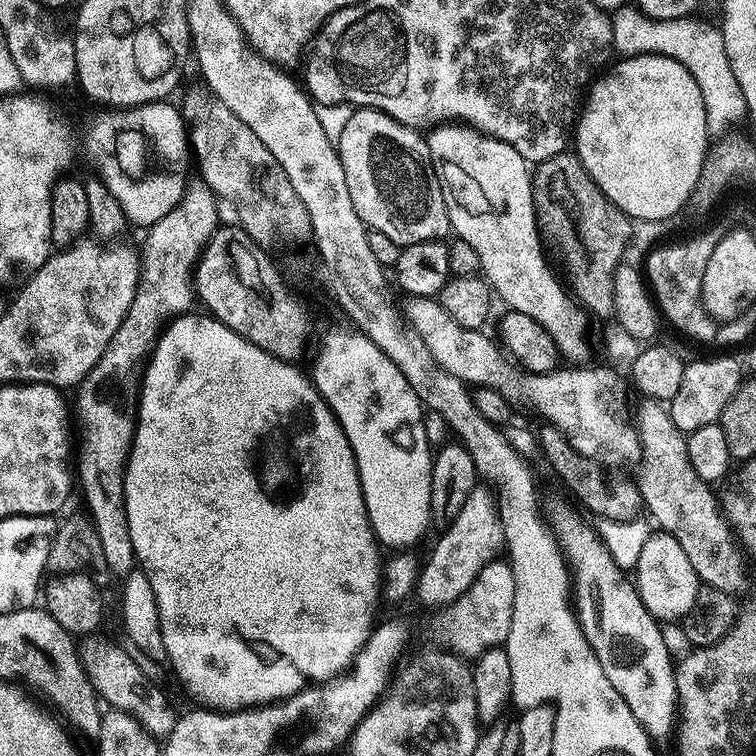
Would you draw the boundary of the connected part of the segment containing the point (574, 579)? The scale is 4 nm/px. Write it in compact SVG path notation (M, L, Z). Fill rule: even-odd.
M560 500L554 501L549 508L548 506L546 508L546 523L555 536L556 545L559 546L570 569L570 596L574 601L576 621L580 624L586 642L598 658L603 673L606 674L606 678L610 678L610 686L614 686L614 690L622 694L622 702L630 706L630 714L638 718L638 722L653 738L659 737L659 733L664 734L667 731L669 733L676 720L675 669L666 643L663 642L663 636L658 630L658 621L643 604L635 583L631 579L624 580L625 573L600 541L599 531L593 525L591 528L579 516L581 513L573 508Z

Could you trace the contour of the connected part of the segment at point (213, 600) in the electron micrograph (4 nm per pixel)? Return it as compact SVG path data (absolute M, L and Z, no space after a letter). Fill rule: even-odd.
M185 314L176 317L160 333L159 340L152 350L152 355L147 361L142 383L138 389L138 411L136 412L136 433L132 439L132 449L128 455L128 465L124 471L124 497L126 498L126 518L130 526L130 538L136 551L136 562L139 571L144 572L150 578L150 586L154 586L154 598L158 602L158 618L160 619L160 629L162 630L162 642L166 646L166 660L176 671L176 676L184 680L184 688L203 707L209 710L219 710L222 712L239 712L245 708L255 708L265 704L275 704L283 702L295 692L302 691L303 688L311 684L322 684L325 680L334 680L337 676L343 676L356 663L356 656L364 648L364 644L370 638L373 628L378 623L376 607L382 601L382 559L380 560L381 545L376 539L374 530L370 526L370 518L366 514L366 502L362 494L360 485L360 475L358 466L354 458L354 450L342 430L342 426L336 423L336 416L330 410L330 406L322 398L322 394L317 390L315 384L307 375L304 376L296 369L295 363L287 360L280 360L277 356L271 356L266 350L254 346L246 338L242 338L234 330L230 330L221 320L217 320L211 314L204 316L192 316Z

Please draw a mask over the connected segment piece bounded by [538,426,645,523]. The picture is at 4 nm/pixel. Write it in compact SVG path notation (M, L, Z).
M551 426L541 427L538 432L538 448L548 459L550 467L556 471L556 476L580 499L581 509L589 508L600 520L610 522L630 522L641 519L645 511L644 499L640 493L640 485L635 479L632 480L607 480L605 469L595 460L586 458L574 450L574 446L568 444L566 439L557 428Z

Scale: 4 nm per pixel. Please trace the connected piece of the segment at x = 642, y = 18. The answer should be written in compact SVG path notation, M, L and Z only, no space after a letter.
M635 6L617 8L611 13L610 19L612 47L619 55L621 52L621 57L665 56L687 72L688 78L696 83L696 88L702 90L704 127L709 133L723 133L731 120L747 113L742 86L738 86L734 70L730 70L730 58L726 58L726 42L715 23L707 24L704 20L696 20L697 18L655 20Z

